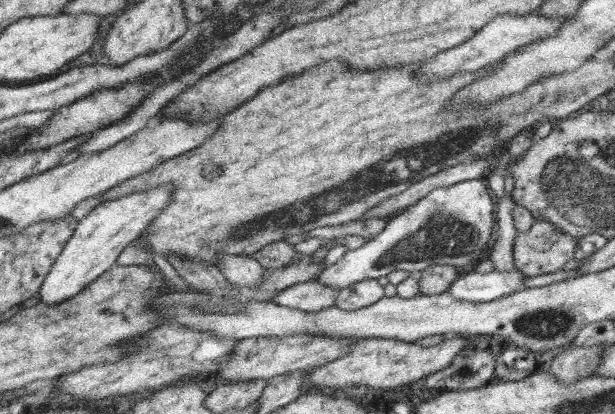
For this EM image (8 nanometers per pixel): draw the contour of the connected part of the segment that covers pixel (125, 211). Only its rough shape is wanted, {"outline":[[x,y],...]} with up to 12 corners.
{"outline":[[172,185],[98,204],[40,286],[54,305],[116,265]]}

